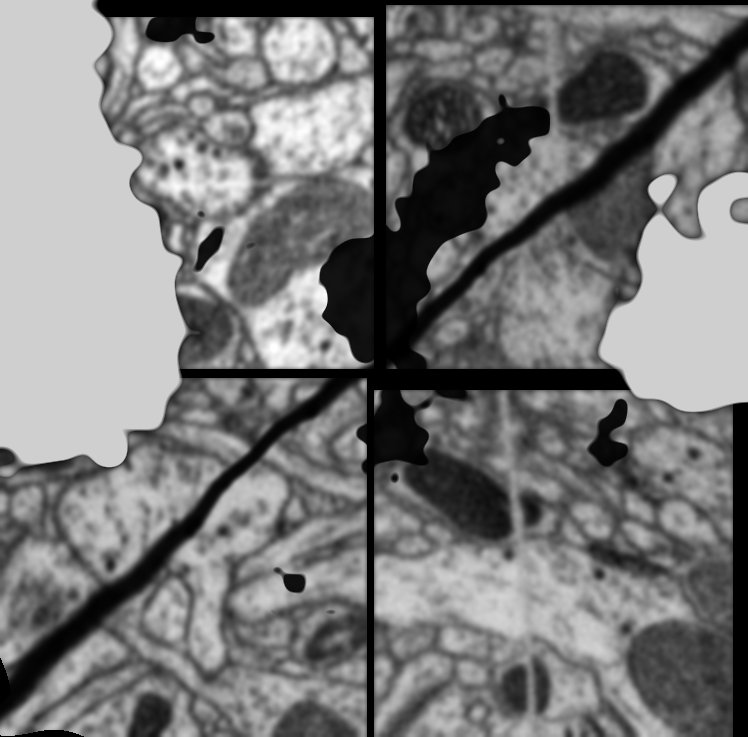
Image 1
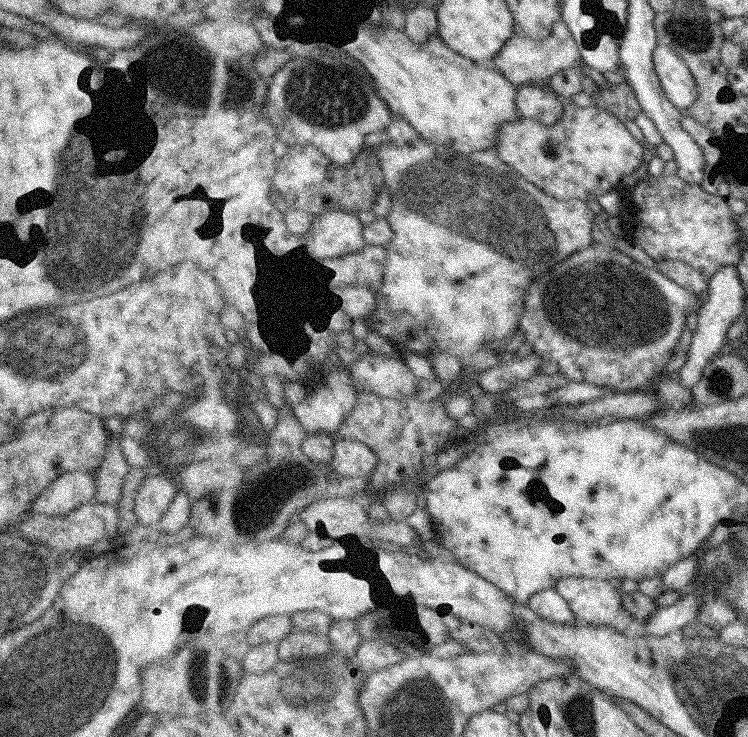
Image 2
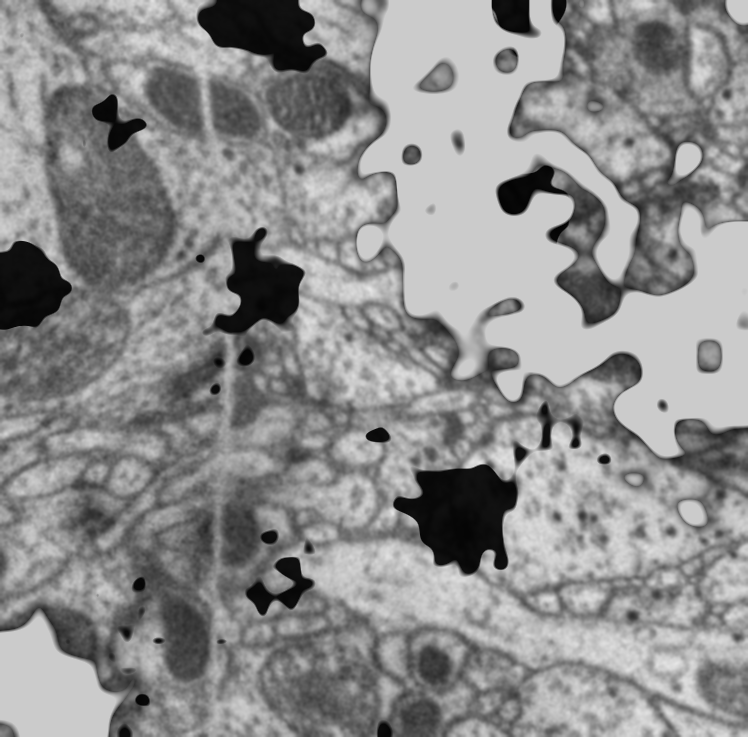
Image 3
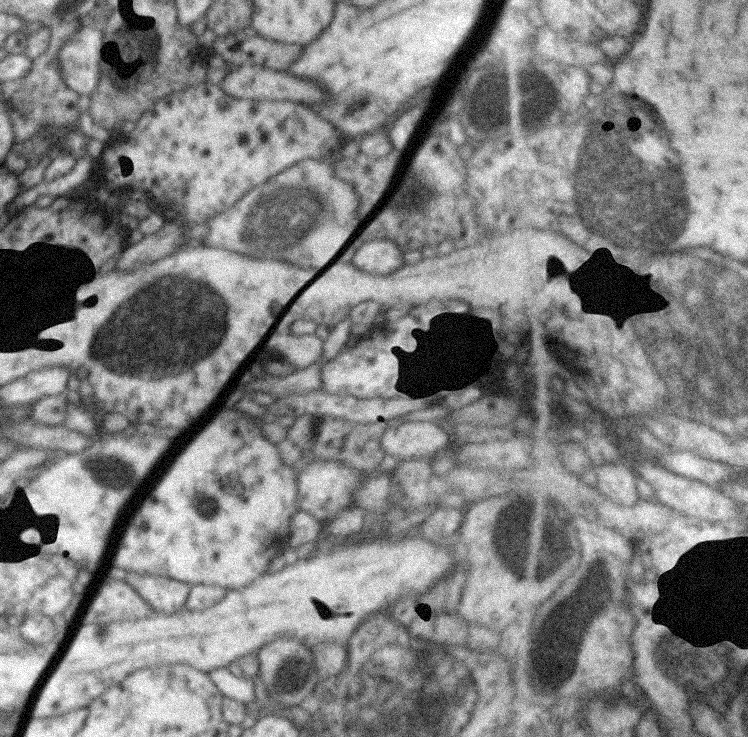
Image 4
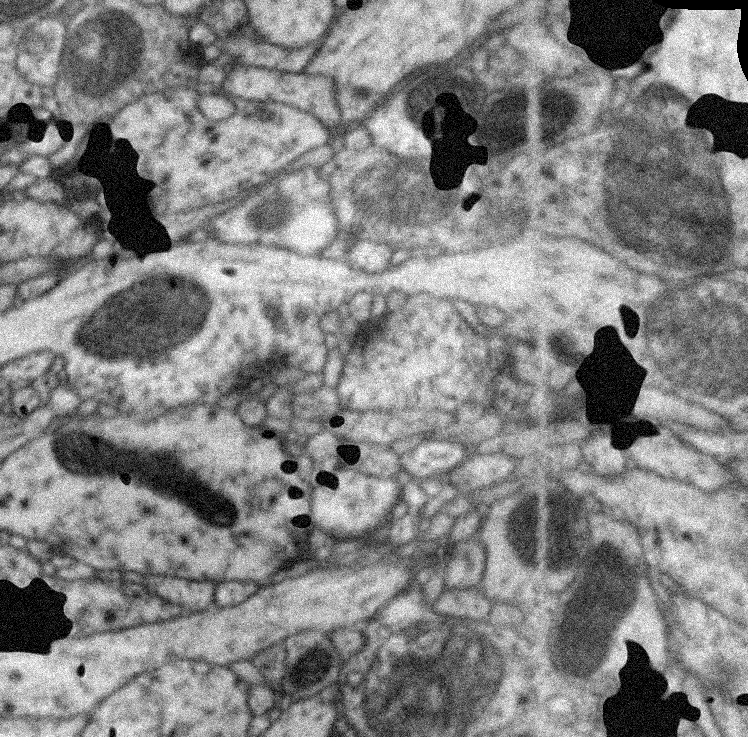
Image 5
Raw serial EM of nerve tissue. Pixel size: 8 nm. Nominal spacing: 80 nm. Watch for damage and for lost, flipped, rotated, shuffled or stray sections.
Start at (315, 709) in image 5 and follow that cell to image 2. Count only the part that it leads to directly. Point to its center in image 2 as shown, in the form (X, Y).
(492, 736)

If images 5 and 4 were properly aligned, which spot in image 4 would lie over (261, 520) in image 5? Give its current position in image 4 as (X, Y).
(238, 510)

